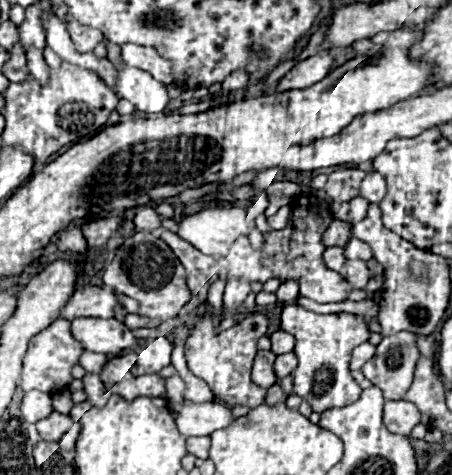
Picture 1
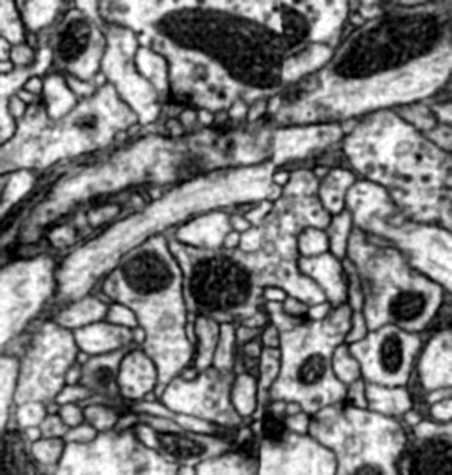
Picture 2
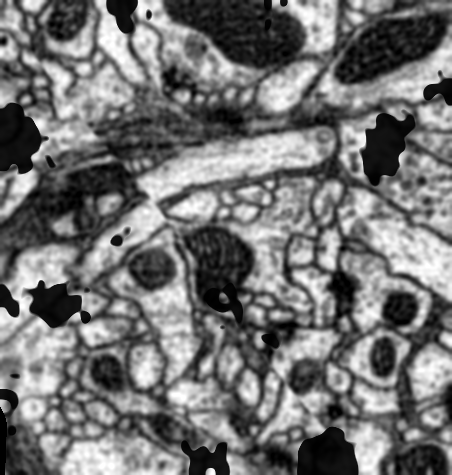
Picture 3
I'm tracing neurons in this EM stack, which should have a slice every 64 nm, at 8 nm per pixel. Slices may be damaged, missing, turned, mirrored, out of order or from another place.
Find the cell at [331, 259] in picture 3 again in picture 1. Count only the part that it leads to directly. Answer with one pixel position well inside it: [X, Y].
[352, 212]

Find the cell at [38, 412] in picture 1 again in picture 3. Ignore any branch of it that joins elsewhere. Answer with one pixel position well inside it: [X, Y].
[33, 409]

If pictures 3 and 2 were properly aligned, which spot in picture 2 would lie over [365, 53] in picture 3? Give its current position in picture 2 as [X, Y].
[373, 48]

